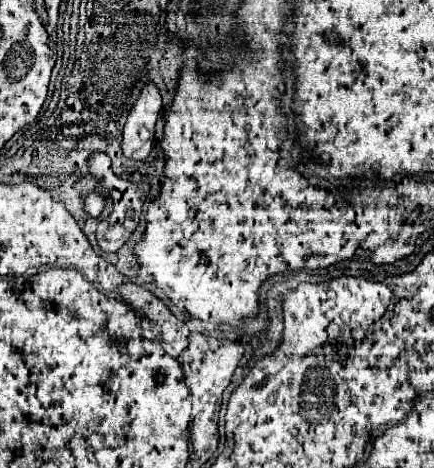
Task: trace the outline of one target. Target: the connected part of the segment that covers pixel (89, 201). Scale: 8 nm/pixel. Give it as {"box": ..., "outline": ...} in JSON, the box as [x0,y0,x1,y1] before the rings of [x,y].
{"box":[85,191,105,217],"outline":[[[91,191],[87,197],[85,197],[85,213],[89,213],[91,217],[101,217],[101,213],[103,213],[103,209],[105,209],[105,197],[103,195],[99,195],[99,193],[95,193],[95,191]]]}

